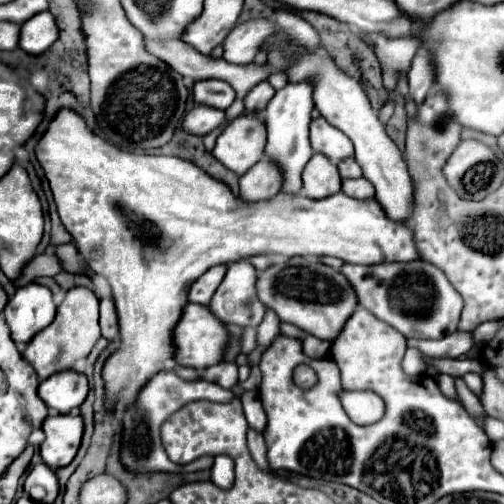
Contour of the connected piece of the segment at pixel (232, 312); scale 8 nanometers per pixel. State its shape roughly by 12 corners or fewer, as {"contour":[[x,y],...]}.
{"contour":[[248,261],[228,267],[208,307],[222,323],[258,327],[266,307]]}

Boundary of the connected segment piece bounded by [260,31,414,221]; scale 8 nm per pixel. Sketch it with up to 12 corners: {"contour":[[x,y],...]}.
{"contour":[[272,33],[288,83],[354,143],[390,219],[412,215],[412,177],[358,81],[328,53]]}

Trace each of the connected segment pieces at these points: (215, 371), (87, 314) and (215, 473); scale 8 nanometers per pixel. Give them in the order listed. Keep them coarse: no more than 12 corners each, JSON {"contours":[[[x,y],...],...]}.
{"contours":[[[220,361],[198,371],[200,379],[232,389],[238,383],[238,367]],[[66,293],[22,357],[40,379],[88,357],[100,339],[98,299]],[[216,455],[212,483],[220,489],[234,485],[234,461]]]}

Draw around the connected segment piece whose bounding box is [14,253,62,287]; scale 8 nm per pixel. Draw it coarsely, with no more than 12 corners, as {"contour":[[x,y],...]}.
{"contour":[[50,253],[34,255],[14,281],[16,287],[36,277],[60,273],[58,261]]}

